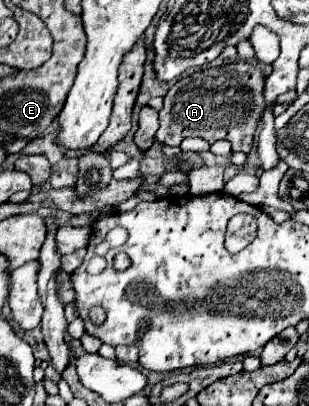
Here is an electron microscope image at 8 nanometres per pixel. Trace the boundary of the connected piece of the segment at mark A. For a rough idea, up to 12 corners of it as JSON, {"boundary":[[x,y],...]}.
{"boundary":[[223,64],[181,78],[155,140],[253,146],[265,108],[261,66]]}

